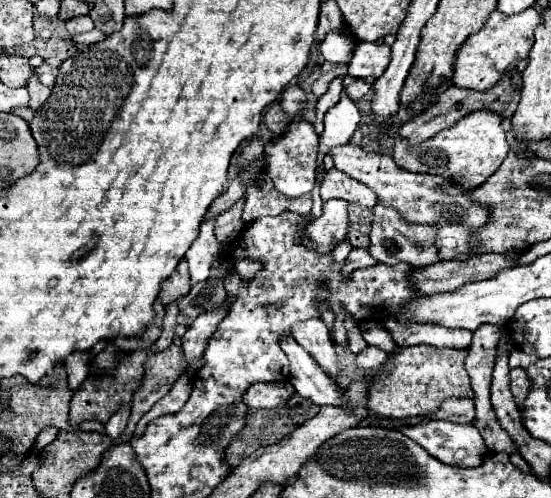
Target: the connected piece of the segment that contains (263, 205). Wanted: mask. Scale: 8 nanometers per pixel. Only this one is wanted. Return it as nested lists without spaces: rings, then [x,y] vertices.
[[[250,185],[246,205],[242,211],[242,219],[246,223],[250,223],[250,221],[256,221],[258,217],[264,217],[264,215],[280,215],[280,211],[294,211],[300,215],[308,215],[310,209],[312,209],[310,195],[288,199],[282,193],[278,193],[276,189],[262,191],[256,185]]]

